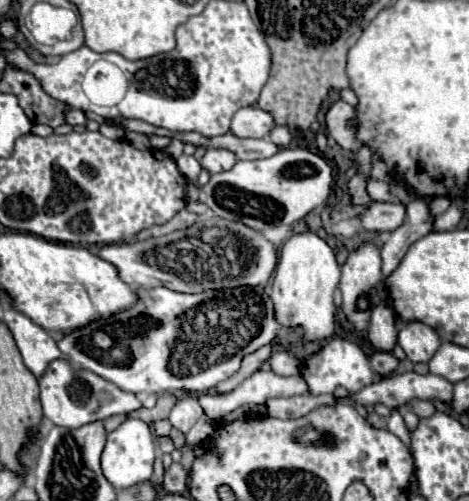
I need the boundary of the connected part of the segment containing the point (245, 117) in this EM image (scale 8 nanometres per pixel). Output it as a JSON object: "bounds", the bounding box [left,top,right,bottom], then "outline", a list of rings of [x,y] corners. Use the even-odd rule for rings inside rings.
{"bounds":[231,105,273,139],"outline":[[[255,105],[239,109],[231,121],[231,133],[237,137],[261,139],[267,137],[271,129],[273,129],[273,117]]]}

